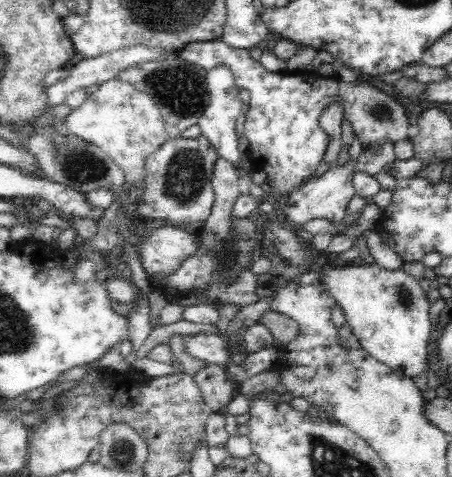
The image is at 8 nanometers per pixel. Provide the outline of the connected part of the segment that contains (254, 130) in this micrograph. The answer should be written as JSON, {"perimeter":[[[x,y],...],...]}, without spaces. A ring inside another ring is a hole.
{"perimeter":[[[221,40],[216,42],[192,42],[187,44],[186,48],[179,51],[178,56],[184,60],[200,66],[202,68],[211,69],[222,63],[226,67],[230,67],[230,71],[234,73],[236,87],[240,90],[246,90],[250,93],[251,102],[249,104],[250,111],[245,116],[244,134],[246,142],[248,142],[248,150],[246,155],[250,158],[254,170],[262,170],[266,173],[266,182],[272,190],[280,190],[281,194],[290,192],[296,189],[297,184],[301,180],[305,180],[312,174],[323,161],[324,154],[330,145],[330,136],[321,126],[321,117],[323,113],[330,109],[333,105],[342,109],[342,120],[340,123],[345,123],[350,126],[355,139],[362,145],[363,151],[368,151],[371,147],[376,147],[382,140],[396,146],[403,140],[410,140],[413,132],[416,130],[408,117],[405,106],[400,104],[395,97],[386,94],[364,80],[354,80],[354,82],[343,82],[342,76],[337,74],[306,76],[304,71],[282,71],[270,72],[264,68],[264,65],[259,60],[254,60],[249,55],[249,49],[230,48]]]}

